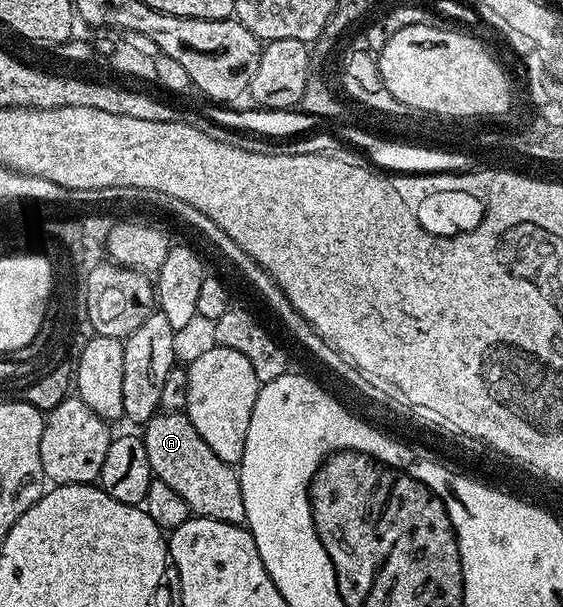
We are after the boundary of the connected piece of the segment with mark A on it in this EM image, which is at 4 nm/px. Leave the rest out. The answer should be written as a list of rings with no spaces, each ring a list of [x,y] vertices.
[[[185,411],[154,413],[154,417],[141,429],[144,450],[148,450],[148,466],[153,479],[172,486],[184,502],[188,502],[194,516],[207,516],[220,522],[245,525],[244,494],[235,465],[225,464],[200,438],[196,426]]]

